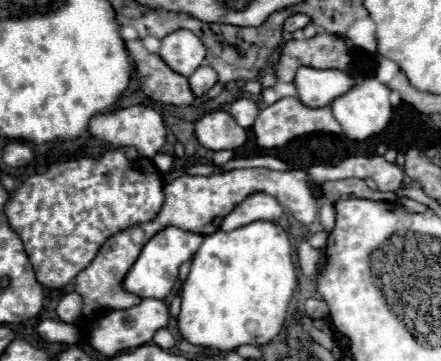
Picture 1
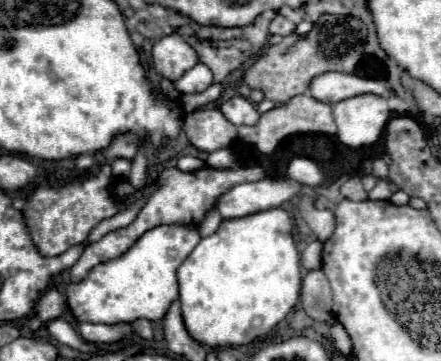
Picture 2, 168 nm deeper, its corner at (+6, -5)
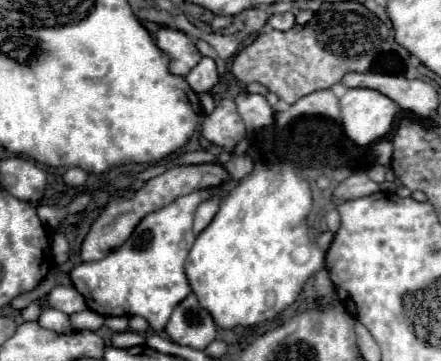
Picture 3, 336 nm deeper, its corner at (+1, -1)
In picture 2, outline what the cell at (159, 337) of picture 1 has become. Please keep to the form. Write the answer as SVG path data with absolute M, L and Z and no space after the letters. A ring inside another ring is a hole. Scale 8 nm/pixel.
M140 318L140 320L134 320L130 326L132 326L132 330L134 330L142 340L152 340L152 326L150 326L150 320Z

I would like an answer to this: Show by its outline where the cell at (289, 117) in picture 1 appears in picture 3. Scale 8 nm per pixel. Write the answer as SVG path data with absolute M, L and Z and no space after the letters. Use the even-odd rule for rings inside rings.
M317 90L301 100L297 100L293 106L289 106L283 112L275 114L275 128L281 130L289 122L293 122L299 116L327 116L337 120L339 118L339 100L331 90Z

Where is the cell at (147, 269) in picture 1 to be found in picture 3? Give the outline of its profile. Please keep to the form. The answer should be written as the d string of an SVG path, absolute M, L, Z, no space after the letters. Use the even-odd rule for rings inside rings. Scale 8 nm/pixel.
M199 190L199 192L177 198L173 204L145 216L139 222L139 226L135 228L135 232L131 234L131 238L121 248L109 252L103 260L85 262L85 264L79 264L77 268L73 268L69 278L71 278L73 286L77 288L77 292L85 296L87 306L93 312L99 312L101 316L135 316L137 314L137 316L147 318L147 322L151 324L153 330L157 330L157 332L163 330L175 304L179 304L179 300L185 300L191 294L187 276L183 272L183 262L197 238L197 234L193 232L195 208L205 198L211 198L211 194L213 194L213 190Z

